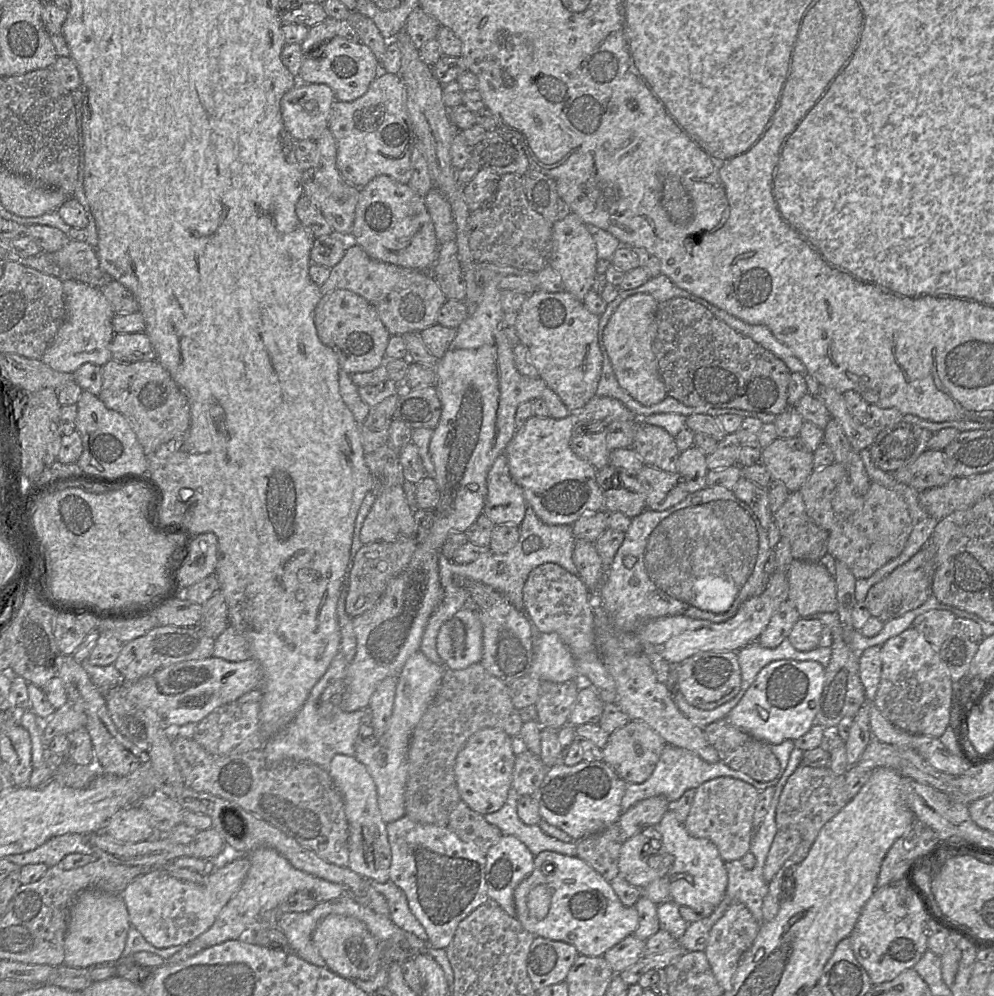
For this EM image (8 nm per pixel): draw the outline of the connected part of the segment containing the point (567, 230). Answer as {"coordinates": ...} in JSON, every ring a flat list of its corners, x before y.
{"coordinates":[[571,212,564,219,552,224,549,266,561,276,564,290,582,302,592,289,597,261,596,243,586,225,575,213]]}

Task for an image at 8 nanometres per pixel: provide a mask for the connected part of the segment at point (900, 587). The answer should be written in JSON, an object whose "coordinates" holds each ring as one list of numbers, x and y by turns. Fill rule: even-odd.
{"coordinates":[[929,538,928,542,907,562,873,585,864,600,870,615,882,622,887,622,921,606,932,594,935,554,936,547]]}

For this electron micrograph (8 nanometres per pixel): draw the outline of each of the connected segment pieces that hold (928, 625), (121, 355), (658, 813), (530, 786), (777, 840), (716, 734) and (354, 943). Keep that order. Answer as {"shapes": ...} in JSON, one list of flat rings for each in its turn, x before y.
{"shapes":[[[928,610,918,615,912,626,923,634,925,639,939,649,949,633,956,616,948,610]],[[145,332,116,333,109,349,112,359,120,363,156,360,156,354]],[[654,796,637,802,617,822,625,839,629,839,645,828,657,826,670,809,671,804,664,796]],[[527,749,516,755,512,787,515,788,519,796,533,795,540,787,546,769,540,757]],[[796,828,777,831,764,864,763,875,767,882,771,881,785,861,794,854,801,841,801,834]],[[726,717,708,724,704,728,704,733,717,751,720,761,731,769,740,771,760,782,771,781,778,775,779,760,771,751,769,744,733,726]],[[332,914,316,927,312,940,326,967,333,973,349,980,368,980,381,966,384,946,369,932,366,925,356,918]]]}

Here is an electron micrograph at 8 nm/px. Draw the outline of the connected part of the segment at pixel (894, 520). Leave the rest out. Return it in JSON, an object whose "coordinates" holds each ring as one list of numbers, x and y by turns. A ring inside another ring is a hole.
{"coordinates":[[836,462,814,469,799,491,809,517,828,532,827,553,844,562,856,579,870,577,904,549,912,519,906,503,894,491,872,482,868,492,860,496,852,487,847,468]]}

